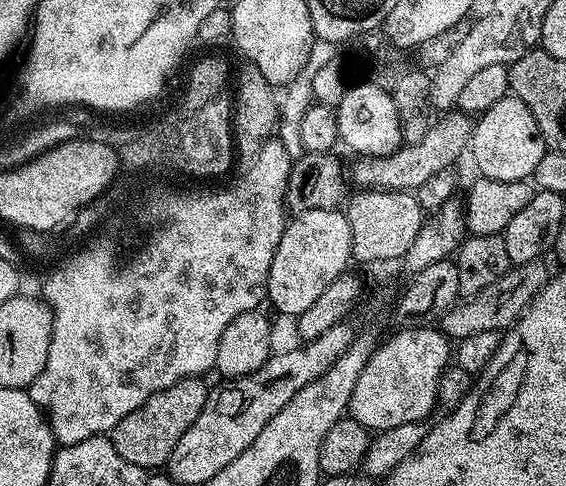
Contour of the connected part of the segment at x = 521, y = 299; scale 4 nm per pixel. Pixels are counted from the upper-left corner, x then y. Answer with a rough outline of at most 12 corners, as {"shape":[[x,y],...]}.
{"shape":[[542,259],[460,299],[437,327],[458,342],[506,330],[546,286]]}

